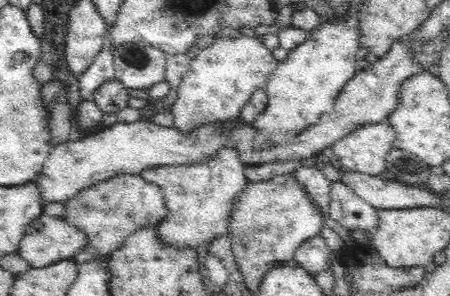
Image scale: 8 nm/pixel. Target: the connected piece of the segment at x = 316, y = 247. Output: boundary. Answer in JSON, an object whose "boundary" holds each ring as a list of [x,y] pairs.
{"boundary":[[[317,235],[302,243],[302,246],[295,252],[293,259],[311,276],[315,277],[320,271],[330,268],[330,259],[333,253],[327,247],[325,239]]]}

